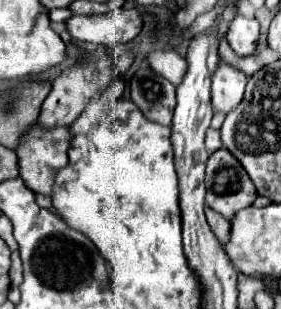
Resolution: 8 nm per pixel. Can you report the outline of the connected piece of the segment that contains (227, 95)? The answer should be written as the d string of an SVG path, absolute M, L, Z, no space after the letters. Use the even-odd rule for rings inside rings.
M221 58L217 72L213 72L213 82L211 82L213 108L225 114L231 112L241 102L245 84L247 84L247 74L225 62L225 58Z

